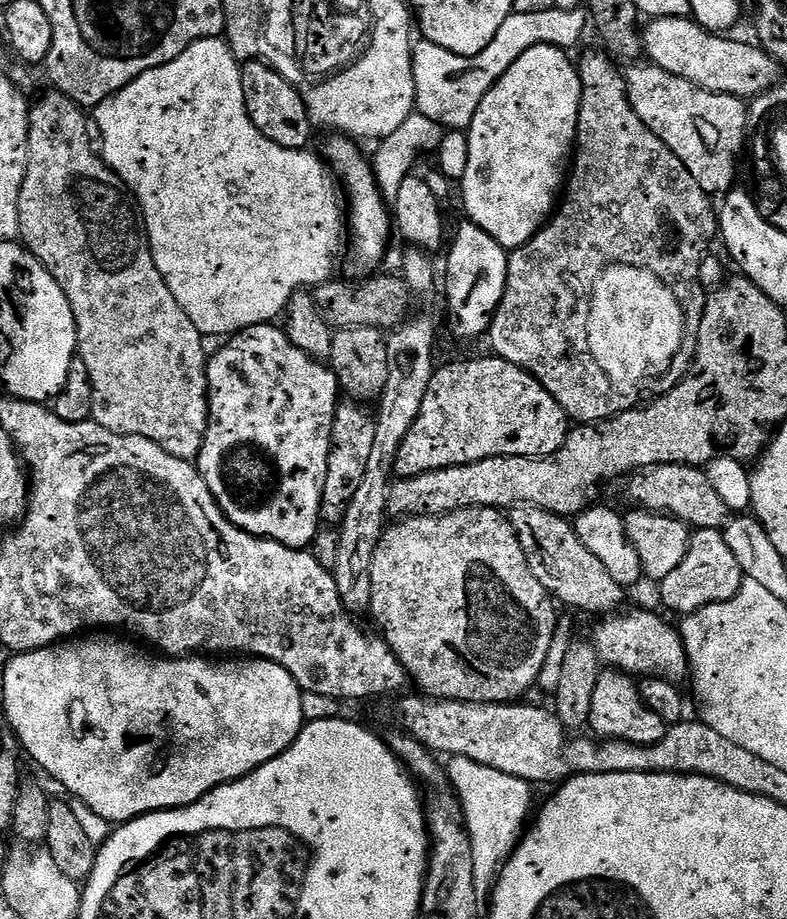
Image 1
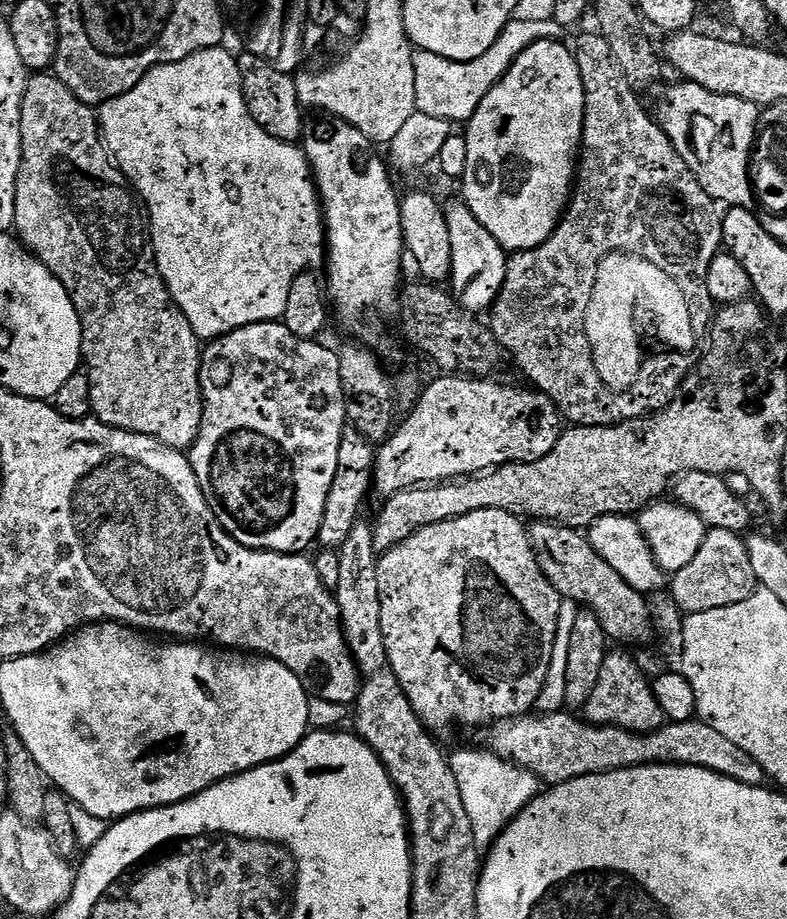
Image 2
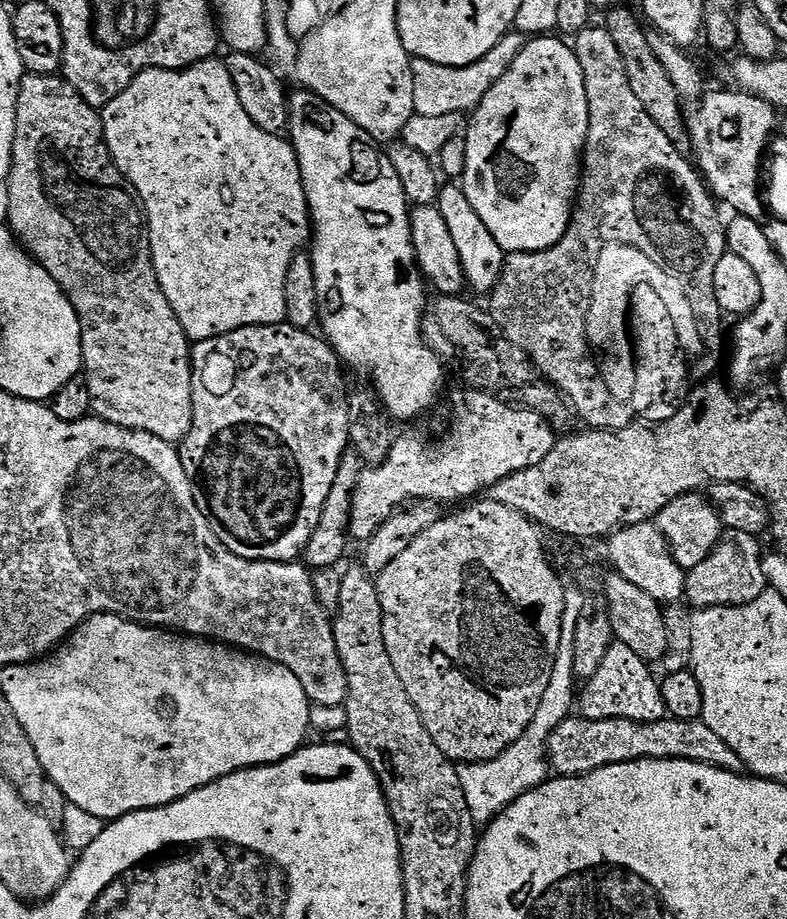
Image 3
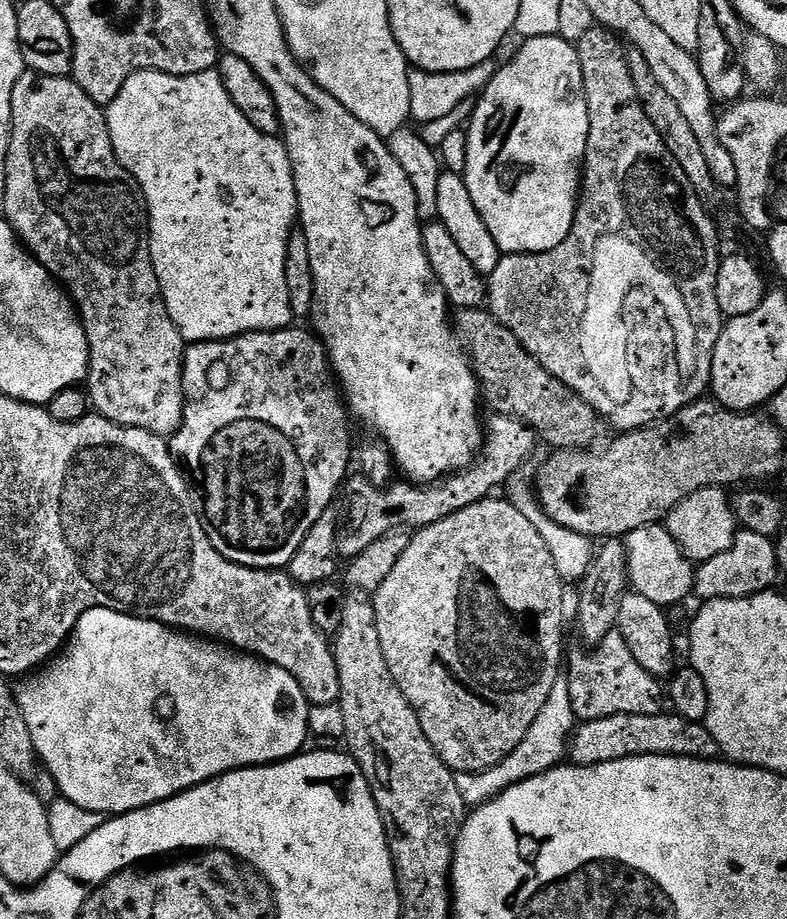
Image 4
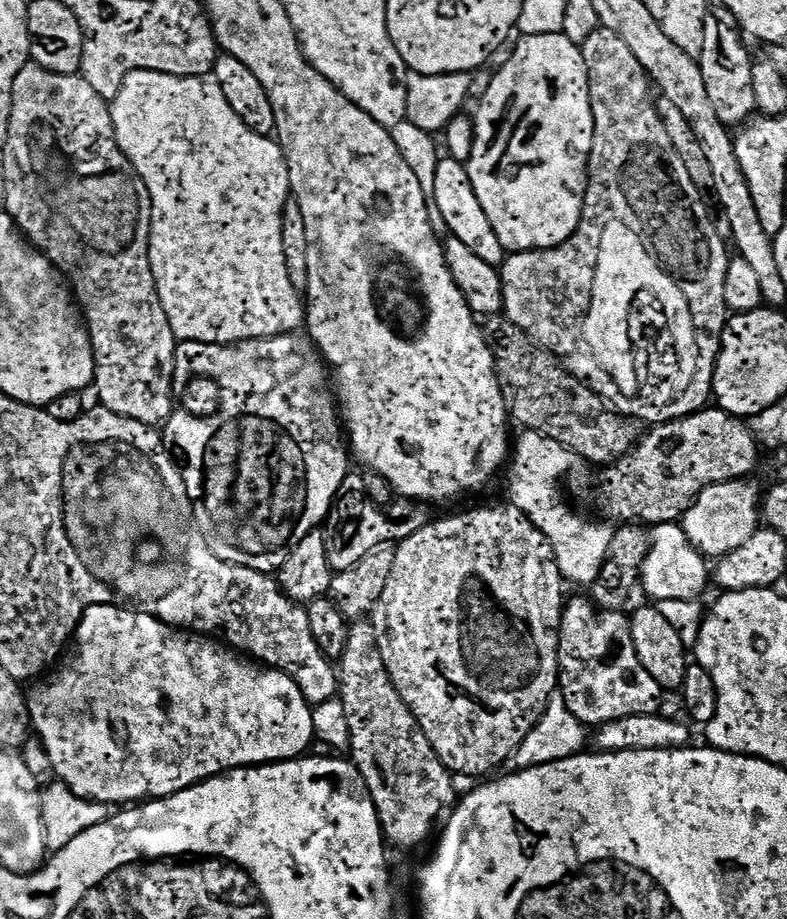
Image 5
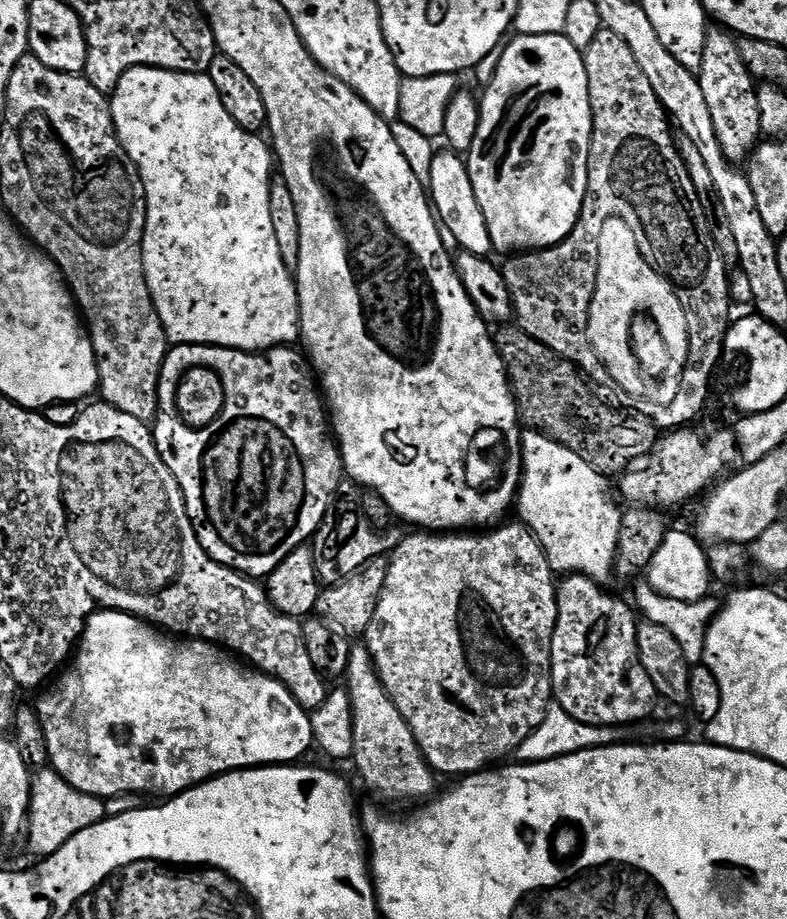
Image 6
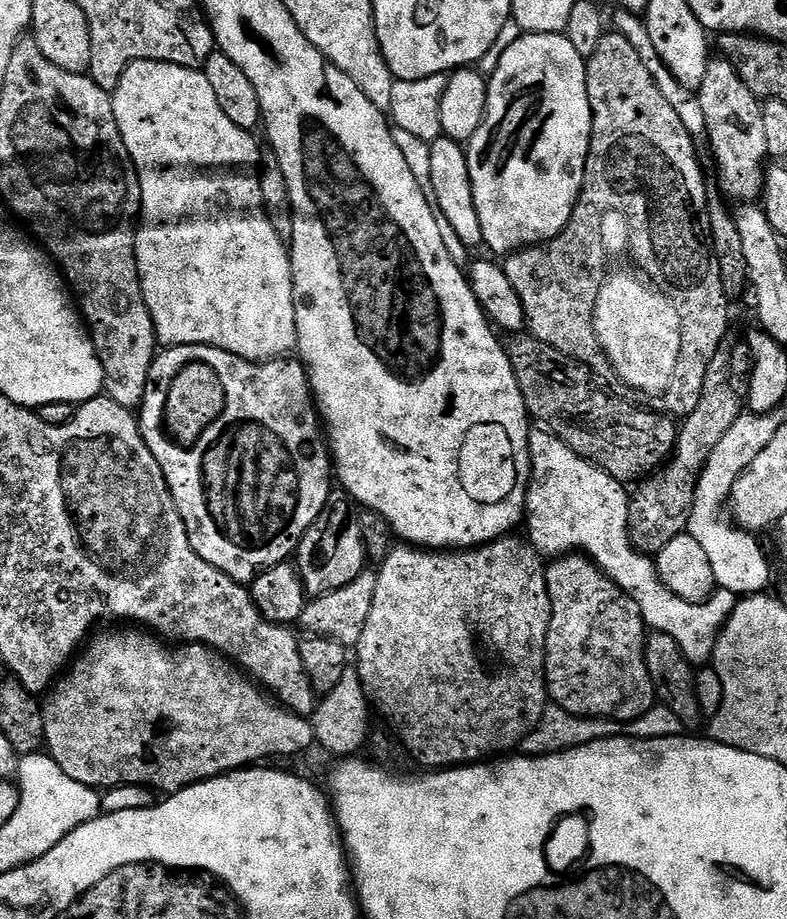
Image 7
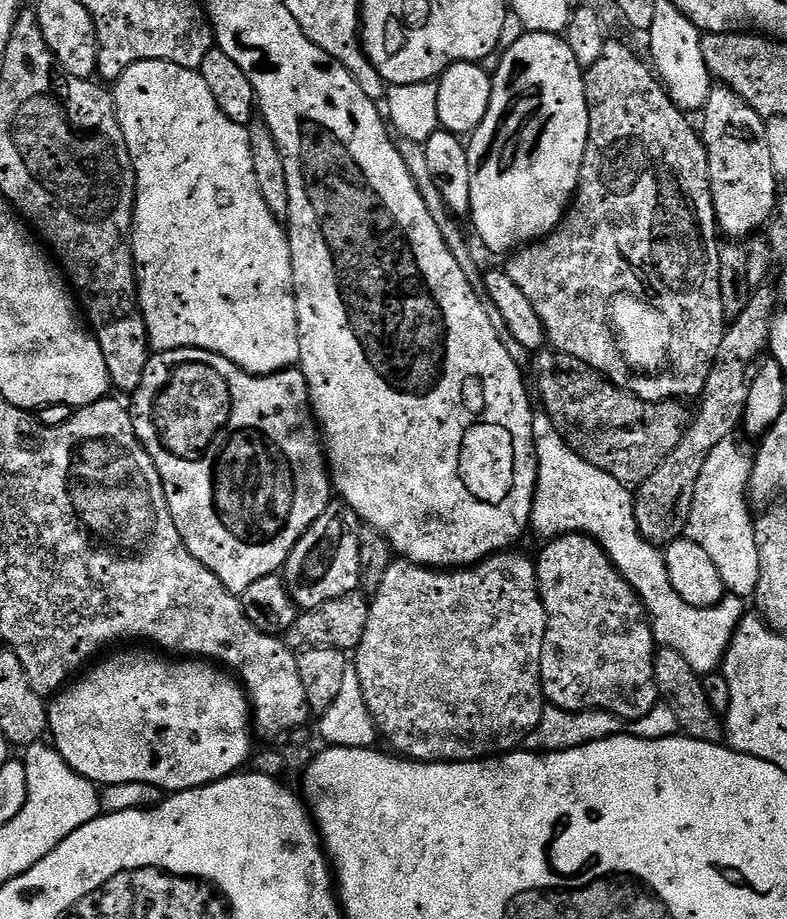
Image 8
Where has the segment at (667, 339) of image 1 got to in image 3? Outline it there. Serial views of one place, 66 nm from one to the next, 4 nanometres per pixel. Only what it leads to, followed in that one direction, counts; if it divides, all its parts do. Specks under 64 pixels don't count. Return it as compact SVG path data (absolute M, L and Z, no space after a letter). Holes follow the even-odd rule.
M608 248L608 252L604 252L604 260L600 260L600 272L596 272L596 308L592 308L592 340L596 340L595 350L599 353L599 372L608 377L606 386L617 402L627 402L633 393L631 360L628 360L628 346L624 340L624 306L628 292L632 292L632 284L641 282L656 284L656 288L660 288L660 293L668 299L668 308L672 308L672 316L676 316L676 328L680 328L680 337L683 338L684 344L688 344L688 349L696 352L696 348L705 348L699 338L694 310L686 298L684 285L662 266L648 263L648 259L640 252L628 252L628 248Z

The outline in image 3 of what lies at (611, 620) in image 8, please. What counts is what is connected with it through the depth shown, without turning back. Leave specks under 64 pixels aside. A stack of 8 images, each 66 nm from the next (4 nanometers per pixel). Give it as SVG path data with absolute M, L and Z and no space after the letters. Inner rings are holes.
M613 643L610 654L598 666L598 674L594 674L583 685L578 696L579 715L587 720L605 720L606 718L626 718L636 724L658 722L668 716L666 702L662 702L660 680L652 677L649 665L630 646Z

